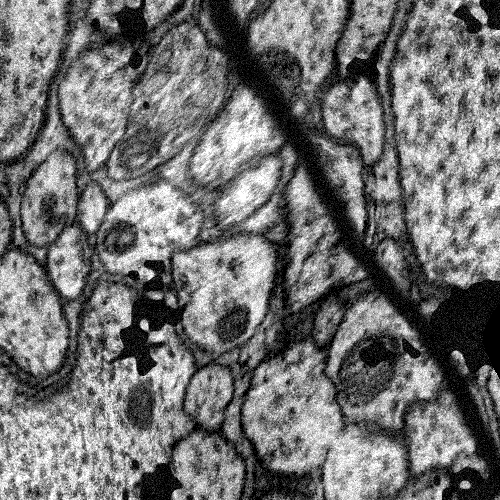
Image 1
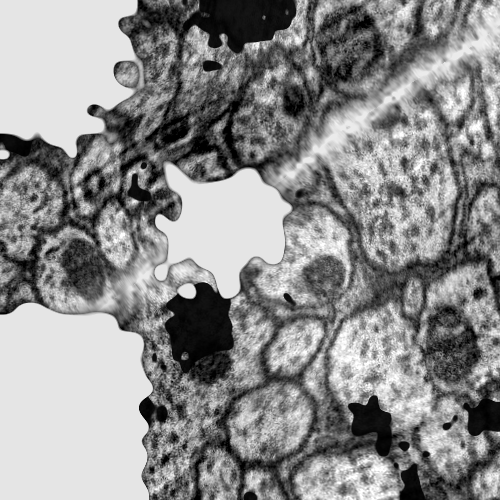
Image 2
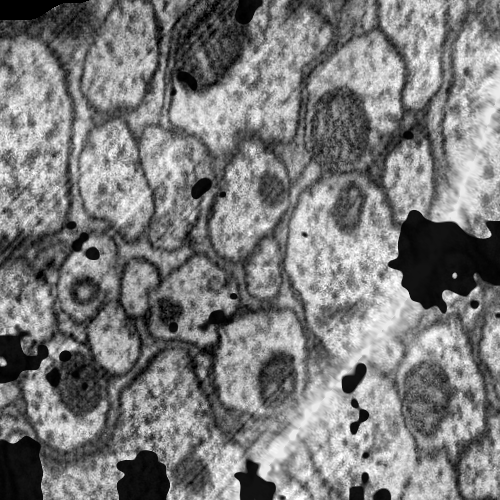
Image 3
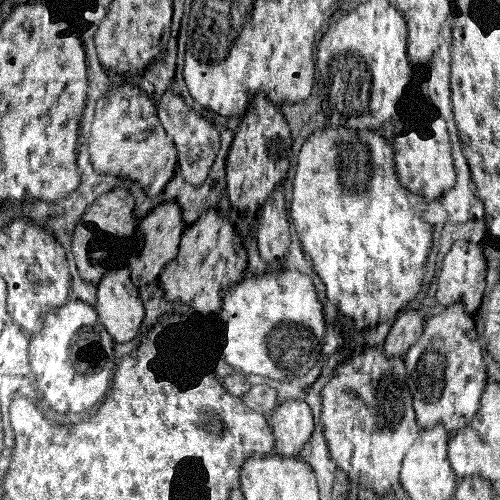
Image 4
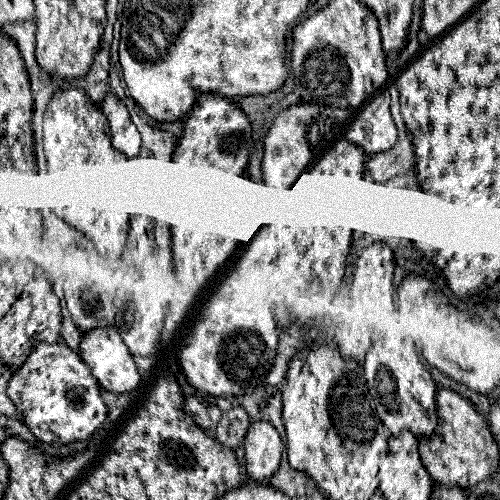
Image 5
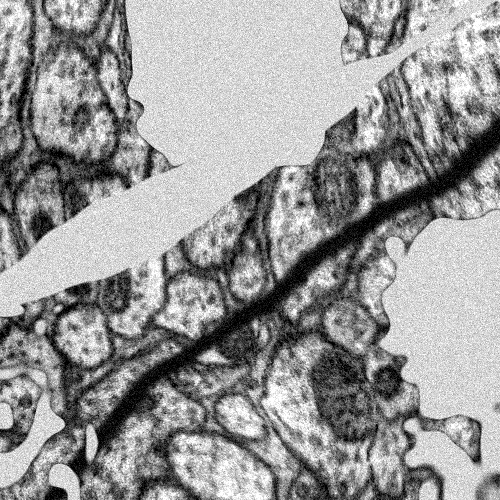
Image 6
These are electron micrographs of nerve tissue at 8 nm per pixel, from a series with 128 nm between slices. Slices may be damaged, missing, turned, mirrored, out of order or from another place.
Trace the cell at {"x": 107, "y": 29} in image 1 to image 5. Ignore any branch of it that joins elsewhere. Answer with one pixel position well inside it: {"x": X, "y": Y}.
{"x": 71, "y": 17}

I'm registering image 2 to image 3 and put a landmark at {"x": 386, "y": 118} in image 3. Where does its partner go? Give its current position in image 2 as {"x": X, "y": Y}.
{"x": 403, "y": 32}

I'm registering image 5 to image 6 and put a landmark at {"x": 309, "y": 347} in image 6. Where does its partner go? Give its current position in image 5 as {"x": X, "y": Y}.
{"x": 324, "y": 348}

